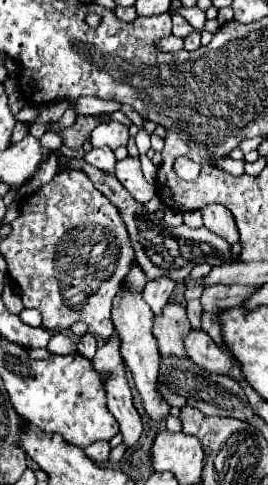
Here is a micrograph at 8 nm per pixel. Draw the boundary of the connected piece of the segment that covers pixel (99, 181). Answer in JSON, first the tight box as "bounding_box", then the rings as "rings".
{"bounding_box":[59,158,241,282],"rings":[[[59,158],[63,162],[69,162],[71,168],[77,168],[77,170],[83,170],[91,182],[95,184],[95,188],[105,196],[109,198],[111,204],[115,204],[119,208],[119,214],[127,226],[127,232],[129,232],[129,238],[133,240],[133,248],[135,248],[135,260],[139,262],[139,268],[145,272],[145,276],[149,280],[155,280],[157,276],[169,276],[173,278],[175,282],[181,282],[187,278],[187,274],[191,272],[191,268],[195,264],[201,264],[201,262],[207,262],[211,266],[219,266],[219,264],[225,264],[225,262],[241,262],[239,256],[233,256],[231,254],[231,244],[227,240],[223,240],[221,236],[217,236],[215,232],[207,230],[207,228],[189,228],[189,226],[179,226],[179,228],[173,228],[173,226],[167,226],[163,218],[155,218],[153,214],[149,214],[145,210],[145,206],[141,202],[137,202],[123,186],[121,182],[113,176],[113,174],[107,174],[103,170],[97,170],[93,168],[91,164],[83,164],[83,160],[73,160],[73,158]]]}

